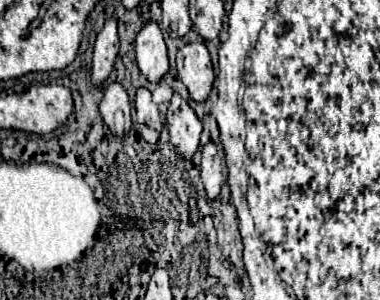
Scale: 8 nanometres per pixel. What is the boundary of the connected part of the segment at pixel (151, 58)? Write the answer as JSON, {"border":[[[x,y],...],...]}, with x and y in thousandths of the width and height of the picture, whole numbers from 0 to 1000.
{"border":[[[392,67],[355,127],[355,173],[361,173],[361,220],[371,247],[392,273],[424,267],[445,233],[439,153],[413,73]]]}

